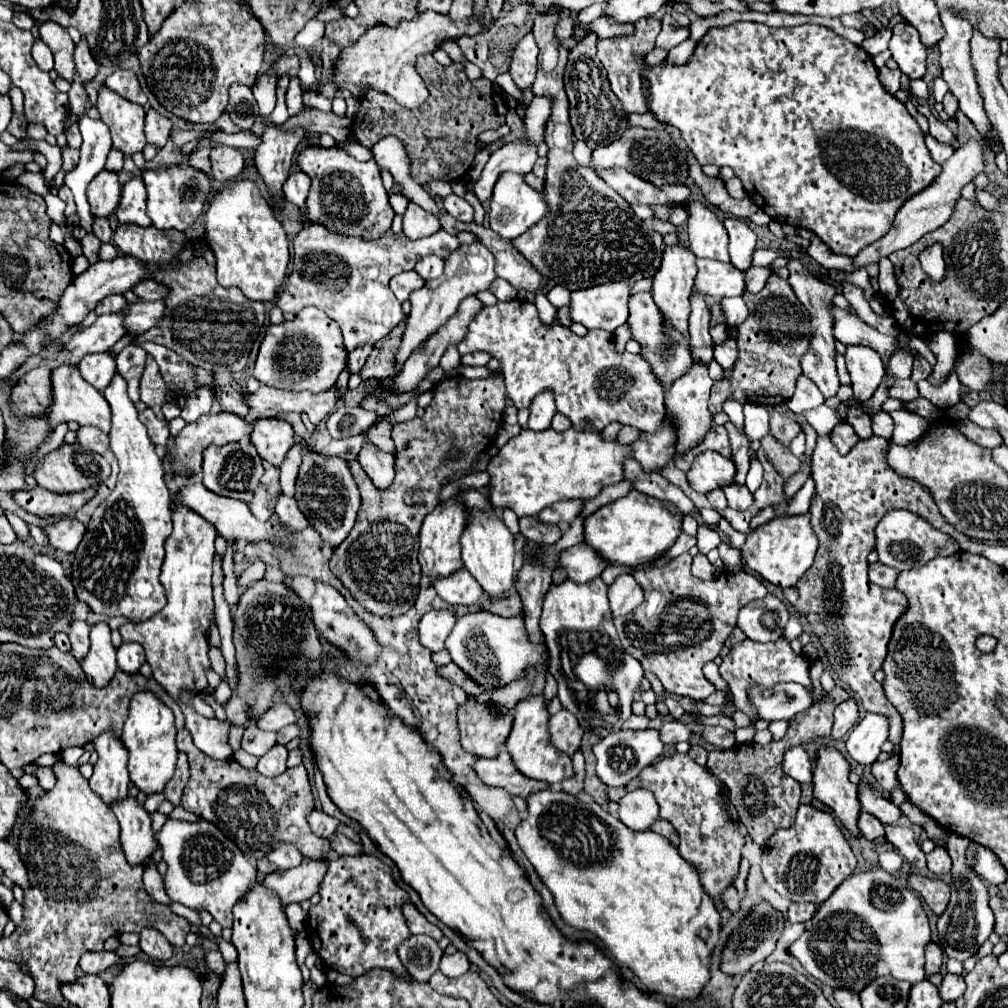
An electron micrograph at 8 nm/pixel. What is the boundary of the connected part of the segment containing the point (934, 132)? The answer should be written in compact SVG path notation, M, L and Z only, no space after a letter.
M922 106L917 107L917 110L927 118L929 123L929 134L931 134L937 142L955 148L955 134L953 134L941 120L935 118L930 108L928 106Z

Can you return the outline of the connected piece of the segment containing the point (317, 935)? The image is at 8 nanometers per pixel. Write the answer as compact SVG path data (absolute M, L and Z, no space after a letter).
M367 854L329 860L319 896L321 902L309 910L307 936L327 968L335 968L353 978L371 968L387 968L397 976L407 974L397 956L397 944L411 936L401 914L401 904L409 896L395 884L391 868L385 862Z

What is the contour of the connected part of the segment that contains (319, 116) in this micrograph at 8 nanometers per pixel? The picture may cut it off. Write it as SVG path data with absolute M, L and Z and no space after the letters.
M308 108L289 118L281 128L283 131L292 131L297 127L302 127L306 131L327 133L333 137L339 148L343 148L351 133L352 122L353 120L349 120L347 117L342 118L335 114L324 113L316 108Z

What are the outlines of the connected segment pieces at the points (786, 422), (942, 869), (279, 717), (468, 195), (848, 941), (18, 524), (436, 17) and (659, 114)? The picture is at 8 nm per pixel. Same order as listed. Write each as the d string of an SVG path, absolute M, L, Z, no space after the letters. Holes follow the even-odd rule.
M767 408L769 410L769 426L771 426L771 434L783 442L785 446L789 446L789 442L801 432L799 422L795 420L795 414L791 410L787 410L785 414L779 414L775 408Z
M935 848L933 852L927 854L927 868L929 872L941 876L941 874L949 874L951 870L951 858L947 854L945 848Z
M275 704L265 712L265 716L261 716L261 720L257 720L257 728L277 732L293 722L295 722L295 712L287 704Z
M467 190L463 198L465 198L465 200L467 200L471 206L473 206L473 210L475 210L475 222L477 222L477 224L481 224L481 222L483 222L483 214L485 214L485 212L483 212L481 202L475 198L475 194L473 194L471 190Z
M875 868L845 878L829 900L805 924L801 938L789 948L801 966L831 988L861 992L877 976L893 976L917 984L925 978L923 956L931 928L921 900L889 872Z
M5 512L5 516L7 516L7 520L9 520L9 524L13 526L13 530L15 530L15 534L19 536L19 538L29 538L29 530L27 530L27 524L17 516L17 514L13 514L13 512Z
M485 10L485 18L477 20L451 20L447 14L439 12L421 12L415 14L411 20L401 20L397 26L379 24L365 32L353 46L345 48L333 68L331 82L335 84L335 90L349 90L355 98L365 96L367 90L377 90L393 100L397 104L413 110L419 108L427 98L427 88L419 74L415 72L417 56L433 54L445 40L459 40L461 36L475 36L481 32L483 24L489 24L491 12ZM435 46L435 48L433 48Z
M735 22L723 30L709 30L697 44L693 56L681 64L669 64L663 62L655 68L649 68L643 64L643 84L649 92L649 110L651 114L661 122L675 126L681 132L681 138L685 140L687 148L693 152L697 162L701 166L705 164L717 164L717 166L731 166L741 180L747 196L773 220L781 224L791 224L795 228L807 228L813 234L817 234L835 254L847 254L857 256L863 248L885 236L893 224L893 216L903 206L905 200L909 200L913 194L927 188L935 176L941 172L941 166L931 158L923 134L913 120L913 116L907 112L905 104L899 102L893 94L889 94L883 84L877 78L877 68L873 64L873 58L861 48L849 42L847 38L835 34L833 30L817 24L803 24L793 28L769 28L765 24L757 22Z

